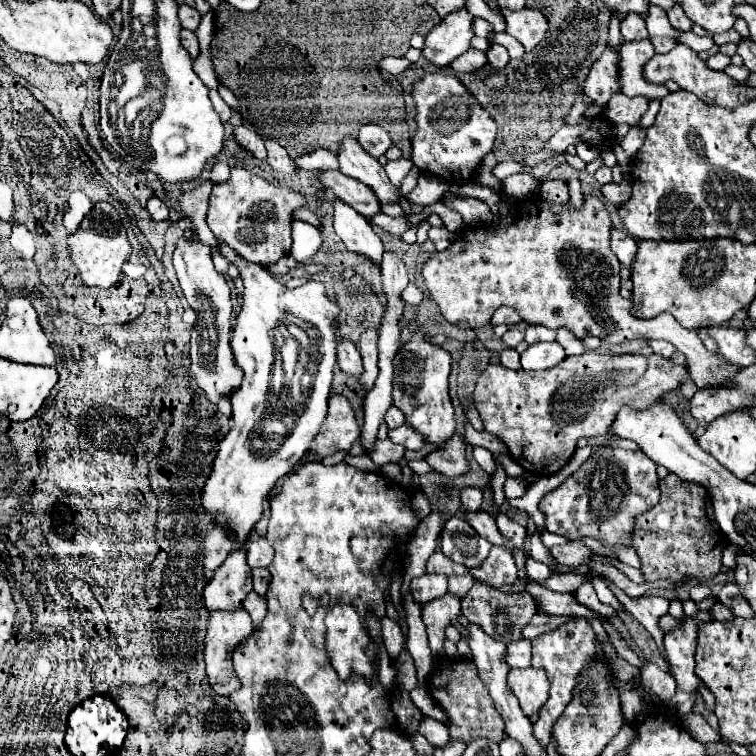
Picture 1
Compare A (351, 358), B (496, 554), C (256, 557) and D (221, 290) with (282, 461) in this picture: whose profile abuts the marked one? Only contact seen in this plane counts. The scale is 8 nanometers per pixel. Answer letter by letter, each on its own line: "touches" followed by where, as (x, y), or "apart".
A: touches (335, 349)
B: apart
C: touches (247, 542)
D: touches (236, 363)

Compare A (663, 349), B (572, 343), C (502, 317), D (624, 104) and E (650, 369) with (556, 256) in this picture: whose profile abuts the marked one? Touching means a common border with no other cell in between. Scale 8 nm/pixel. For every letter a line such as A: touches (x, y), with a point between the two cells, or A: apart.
A: touches (665, 341)
B: touches (570, 332)
C: touches (509, 307)
D: apart
E: touches (687, 367)

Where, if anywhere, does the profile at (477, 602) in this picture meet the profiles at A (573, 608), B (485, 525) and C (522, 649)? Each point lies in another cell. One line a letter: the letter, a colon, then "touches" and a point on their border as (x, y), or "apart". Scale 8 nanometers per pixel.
A: touches (533, 598)
B: apart
C: touches (513, 642)

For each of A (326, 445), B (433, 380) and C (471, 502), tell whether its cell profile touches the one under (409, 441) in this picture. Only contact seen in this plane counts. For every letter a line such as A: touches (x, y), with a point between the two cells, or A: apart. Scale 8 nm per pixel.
A: apart
B: touches (416, 432)
C: apart

